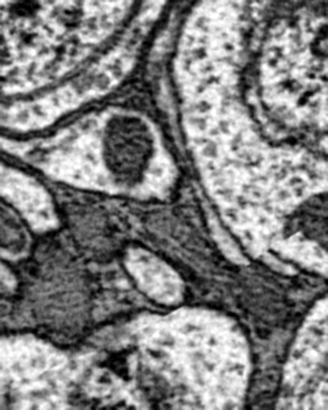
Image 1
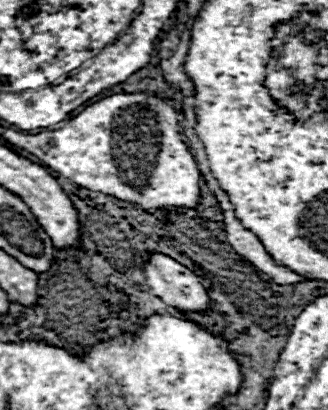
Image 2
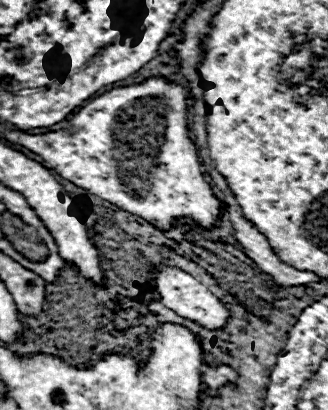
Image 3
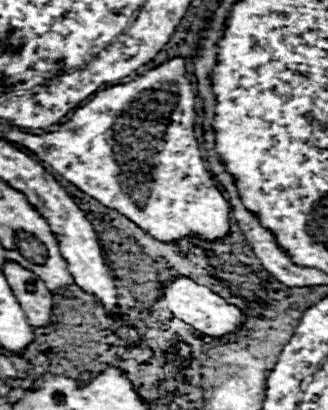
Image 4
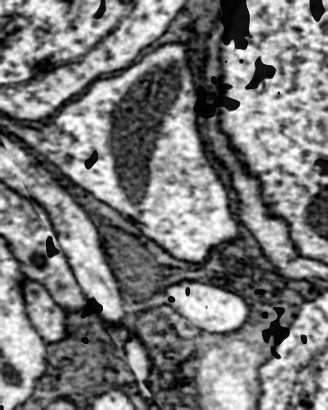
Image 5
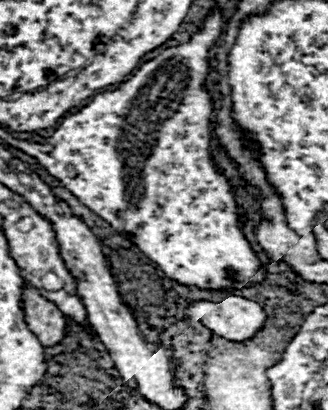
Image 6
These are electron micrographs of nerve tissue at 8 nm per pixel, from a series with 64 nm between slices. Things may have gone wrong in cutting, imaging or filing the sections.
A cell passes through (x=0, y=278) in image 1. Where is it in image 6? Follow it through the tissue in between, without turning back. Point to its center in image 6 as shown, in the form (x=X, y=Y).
(x=47, y=322)

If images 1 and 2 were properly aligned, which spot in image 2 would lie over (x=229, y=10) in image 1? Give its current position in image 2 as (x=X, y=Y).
(x=237, y=4)

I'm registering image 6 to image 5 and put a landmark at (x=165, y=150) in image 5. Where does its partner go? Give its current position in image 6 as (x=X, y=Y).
(x=165, y=162)

